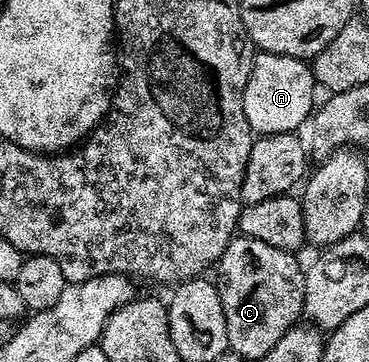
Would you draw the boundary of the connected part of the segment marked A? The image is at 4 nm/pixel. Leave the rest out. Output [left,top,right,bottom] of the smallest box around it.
[244,51,313,136]

